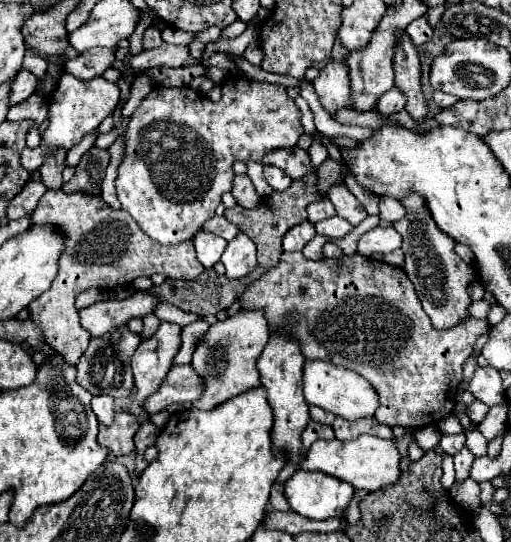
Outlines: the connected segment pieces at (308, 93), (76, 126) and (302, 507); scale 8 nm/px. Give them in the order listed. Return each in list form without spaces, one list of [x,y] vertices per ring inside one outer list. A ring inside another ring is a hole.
[[[309,83],[301,85],[301,97],[309,103],[311,111],[313,111],[313,117],[315,117],[315,127],[321,135],[327,135],[327,137],[349,137],[353,141],[367,141],[369,135],[373,135],[373,129],[357,129],[357,125],[341,125],[337,123],[325,109],[323,105],[319,105],[319,99],[315,97],[315,91]]]
[[[63,73],[55,91],[51,93],[51,97],[47,97],[47,103],[49,103],[49,113],[47,113],[49,125],[41,137],[39,147],[35,147],[35,149],[25,147],[21,153],[21,165],[27,171],[39,169],[51,151],[57,151],[57,149],[69,151],[87,133],[97,129],[103,123],[103,119],[115,111],[115,107],[119,103],[119,87],[117,87],[117,83],[109,83],[103,77],[95,77],[91,81],[77,81],[73,75]]]
[[[299,469],[297,473],[293,473],[293,477],[289,477],[285,483],[283,483],[283,493],[291,505],[291,509],[307,519],[331,519],[331,517],[343,517],[351,499],[353,499],[353,493],[355,493],[355,487],[353,485],[347,485],[345,481],[339,481],[337,477],[331,477],[331,475],[325,475],[325,473],[317,473],[317,471],[303,471]]]

